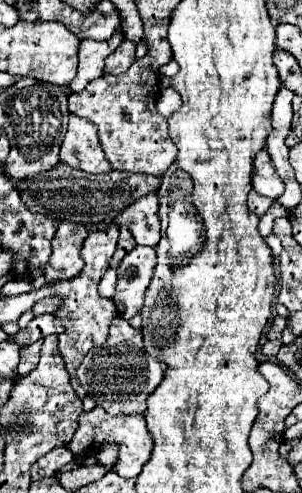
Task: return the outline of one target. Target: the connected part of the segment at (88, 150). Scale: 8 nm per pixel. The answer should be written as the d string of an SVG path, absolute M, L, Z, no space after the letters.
M75 114L69 118L69 128L61 144L61 160L71 168L91 174L111 172L111 164L105 158L97 138L97 126Z

